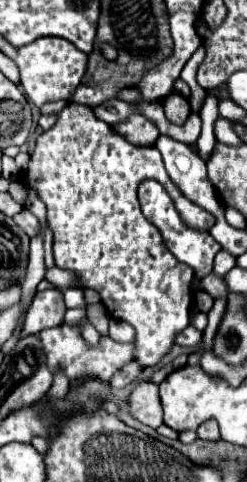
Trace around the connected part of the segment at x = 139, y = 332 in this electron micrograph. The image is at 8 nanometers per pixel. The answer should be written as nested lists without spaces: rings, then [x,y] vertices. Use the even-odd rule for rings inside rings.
[[[67,103],[63,113],[59,113],[57,123],[39,135],[29,161],[27,179],[23,177],[23,185],[37,191],[47,205],[47,221],[53,231],[55,265],[59,269],[73,271],[81,289],[95,289],[101,295],[107,313],[115,319],[127,321],[135,329],[133,361],[137,361],[141,367],[151,367],[171,349],[175,335],[191,321],[189,313],[193,269],[189,269],[185,263],[179,263],[169,253],[158,229],[141,213],[137,201],[137,185],[143,179],[157,179],[167,189],[187,225],[205,231],[213,227],[215,217],[189,201],[179,191],[179,187],[173,185],[165,171],[161,153],[155,147],[135,147],[129,141],[123,141],[123,137],[113,133],[107,123],[99,121],[87,105]]]

